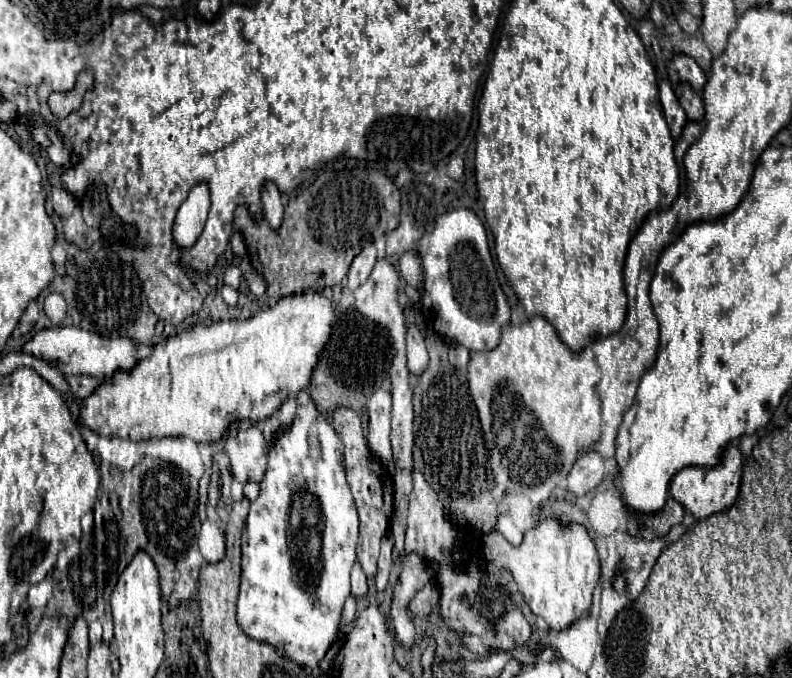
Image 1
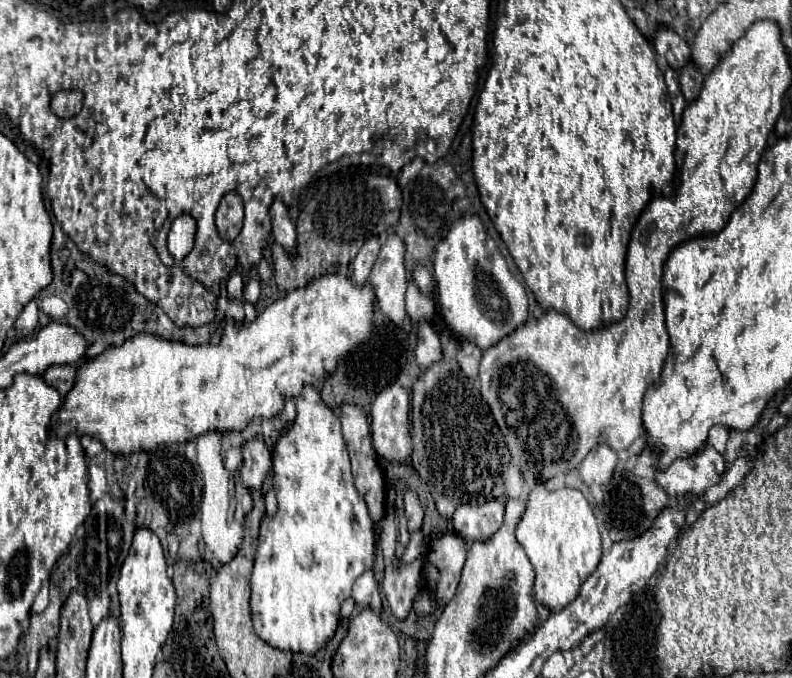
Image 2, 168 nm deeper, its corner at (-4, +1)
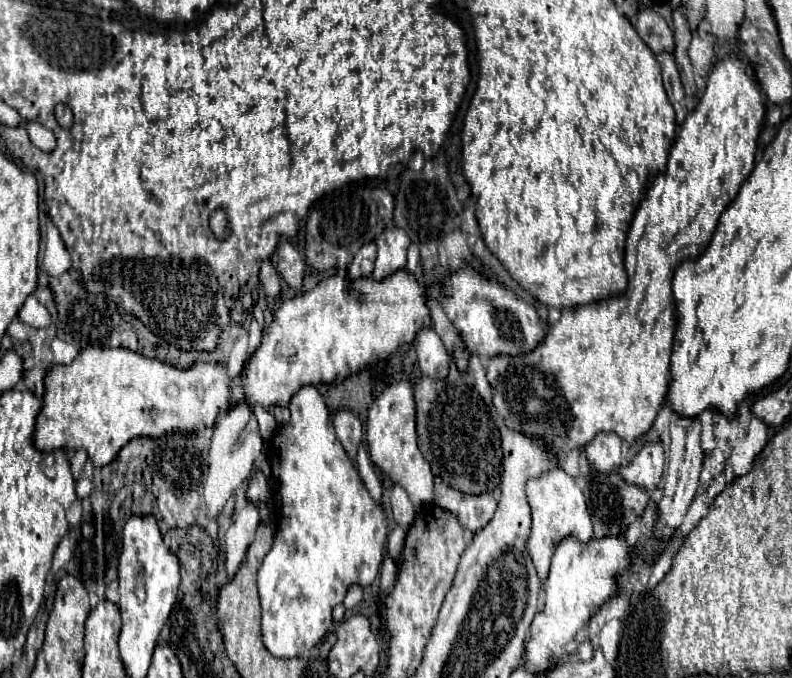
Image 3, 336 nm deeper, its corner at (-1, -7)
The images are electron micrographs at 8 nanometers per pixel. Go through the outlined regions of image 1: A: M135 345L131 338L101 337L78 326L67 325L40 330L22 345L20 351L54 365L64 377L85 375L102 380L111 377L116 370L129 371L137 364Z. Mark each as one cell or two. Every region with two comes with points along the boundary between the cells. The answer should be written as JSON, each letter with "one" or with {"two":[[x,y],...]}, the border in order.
{"A":"one"}

